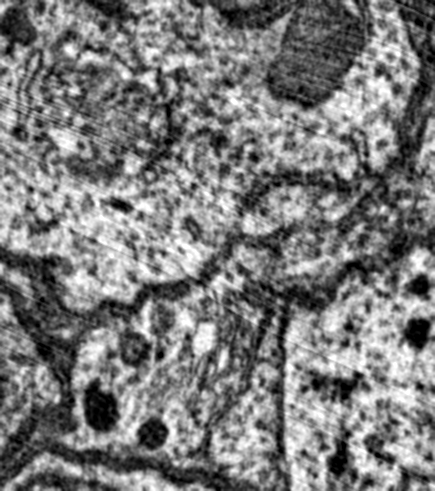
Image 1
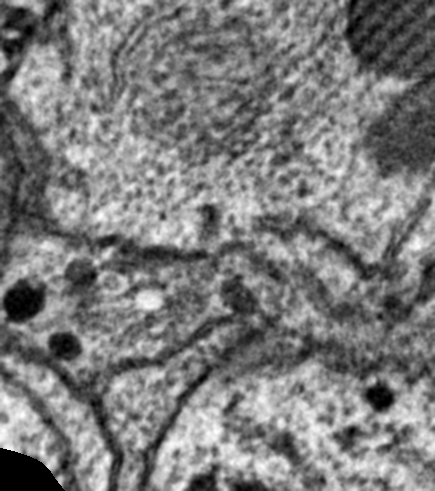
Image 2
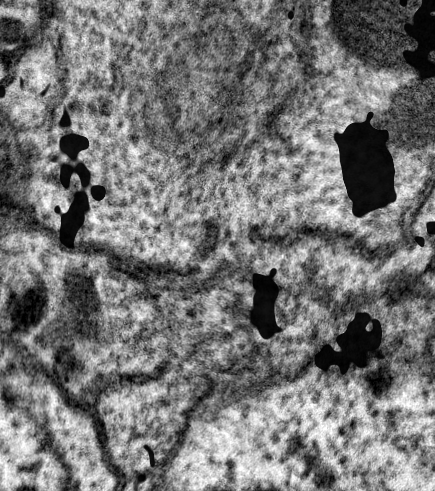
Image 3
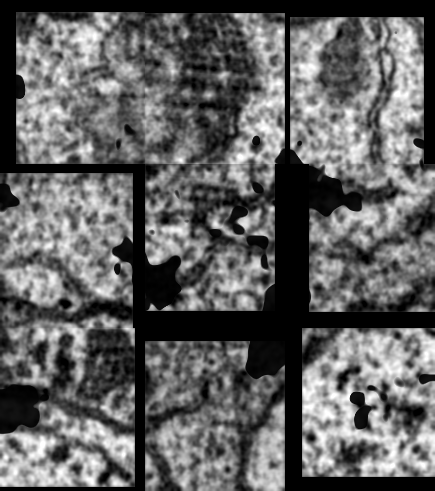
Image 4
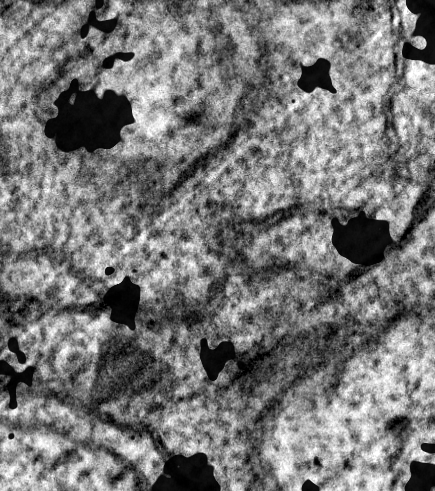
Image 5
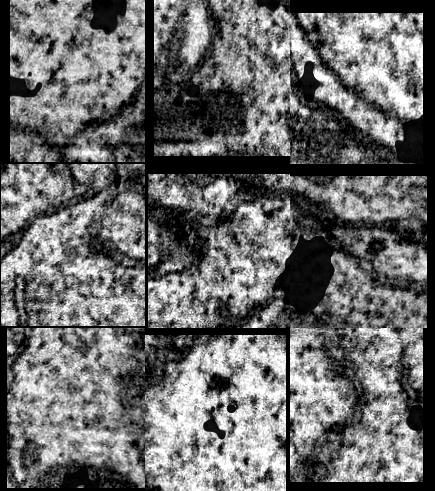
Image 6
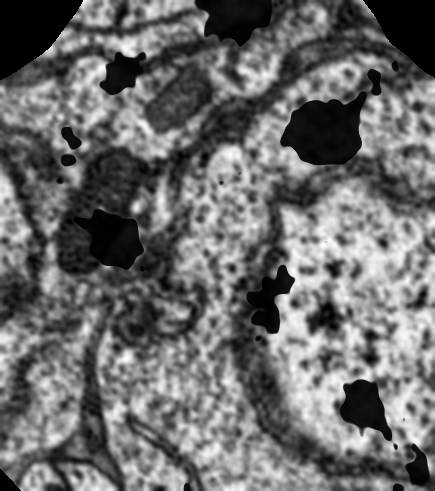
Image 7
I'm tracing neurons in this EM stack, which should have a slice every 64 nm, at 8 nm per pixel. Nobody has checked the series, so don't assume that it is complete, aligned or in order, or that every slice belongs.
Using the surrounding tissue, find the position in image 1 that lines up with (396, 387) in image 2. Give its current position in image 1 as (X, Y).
(428, 268)

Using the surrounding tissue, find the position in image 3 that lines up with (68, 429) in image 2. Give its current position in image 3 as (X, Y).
(68, 457)

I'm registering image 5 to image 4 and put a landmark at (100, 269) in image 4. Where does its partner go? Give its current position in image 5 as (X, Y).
(113, 260)

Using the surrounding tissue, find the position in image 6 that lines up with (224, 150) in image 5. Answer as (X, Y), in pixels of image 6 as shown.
(191, 346)

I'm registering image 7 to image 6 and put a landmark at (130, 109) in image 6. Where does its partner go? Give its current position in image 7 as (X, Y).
(50, 247)

